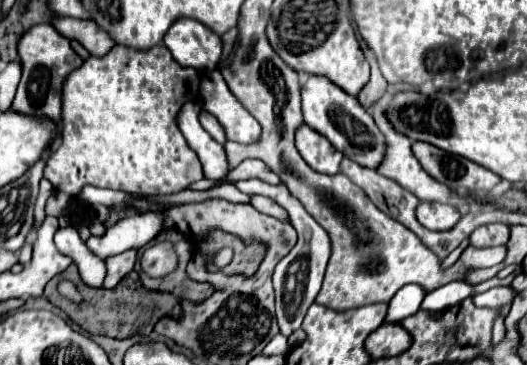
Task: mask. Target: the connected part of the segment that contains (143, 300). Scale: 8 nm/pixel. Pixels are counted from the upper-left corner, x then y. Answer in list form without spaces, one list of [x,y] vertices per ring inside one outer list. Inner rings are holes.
[[[71,265],[69,269],[65,269],[61,275],[53,277],[47,287],[45,287],[45,297],[61,307],[75,323],[79,323],[83,329],[87,329],[89,333],[93,335],[107,335],[107,337],[115,337],[115,339],[125,339],[133,333],[141,333],[141,335],[149,335],[153,325],[157,323],[157,319],[165,317],[165,315],[171,315],[171,317],[179,317],[181,315],[181,307],[179,307],[179,299],[175,299],[175,295],[171,293],[161,293],[161,291],[151,291],[151,289],[145,289],[139,281],[139,275],[133,271],[131,275],[127,275],[115,289],[91,289],[91,287],[85,287],[79,279],[79,273],[77,273],[77,267]],[[61,279],[71,279],[81,295],[83,295],[83,301],[77,305],[77,303],[71,303],[67,299],[63,299],[61,295],[57,295],[57,283]],[[79,307],[89,307],[85,311],[81,311]],[[97,307],[97,309],[95,309]]]

